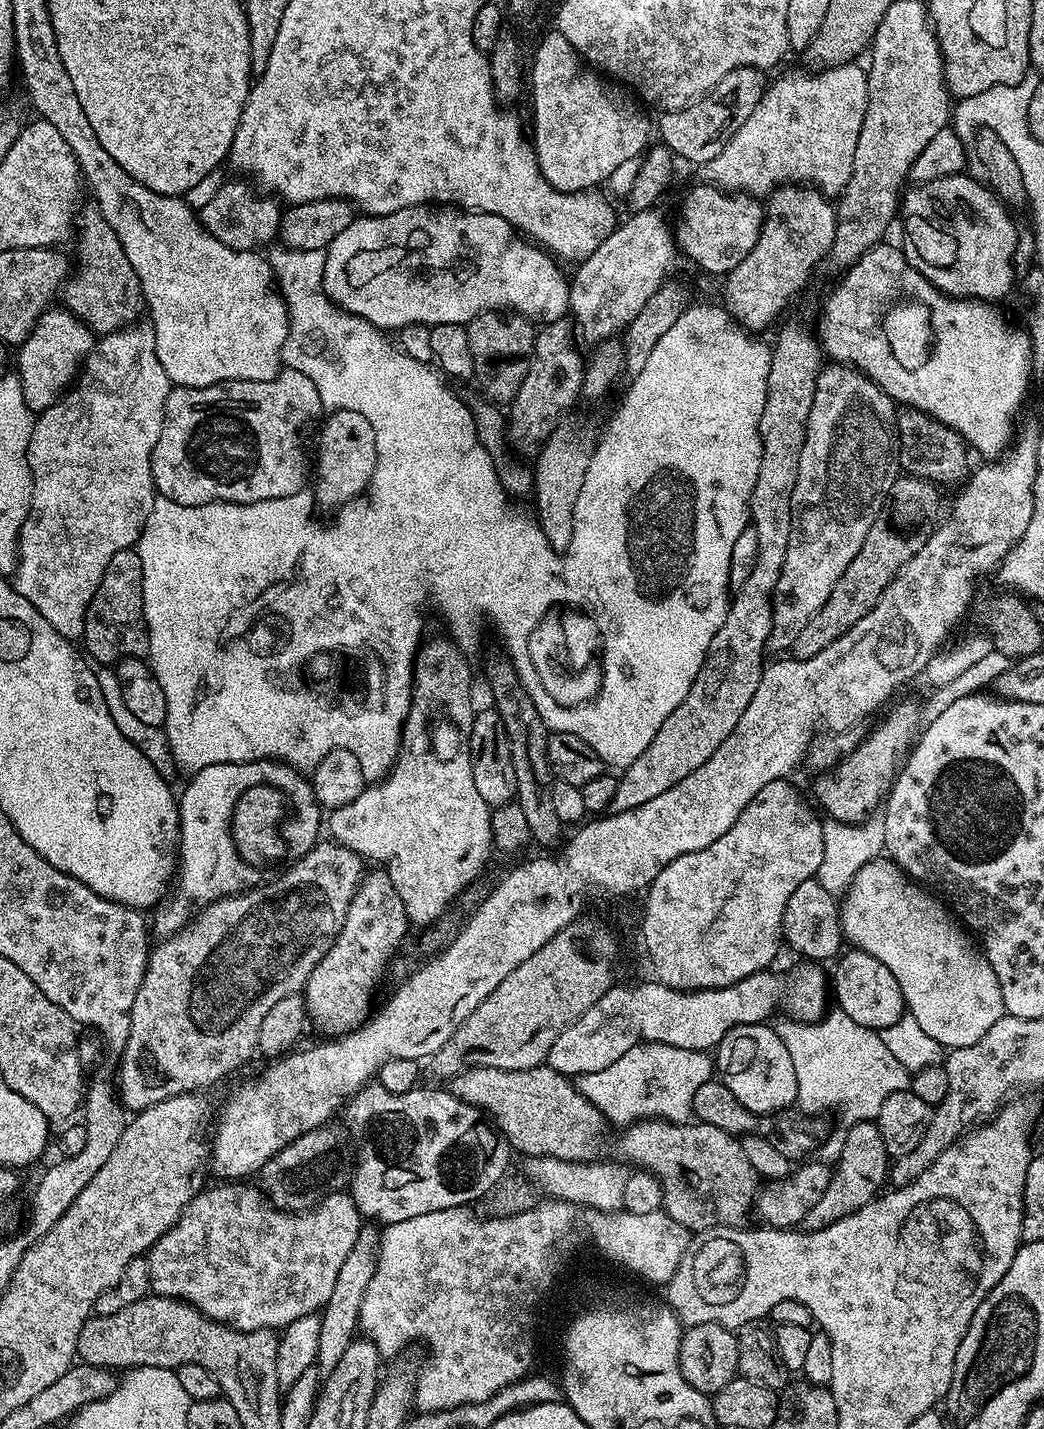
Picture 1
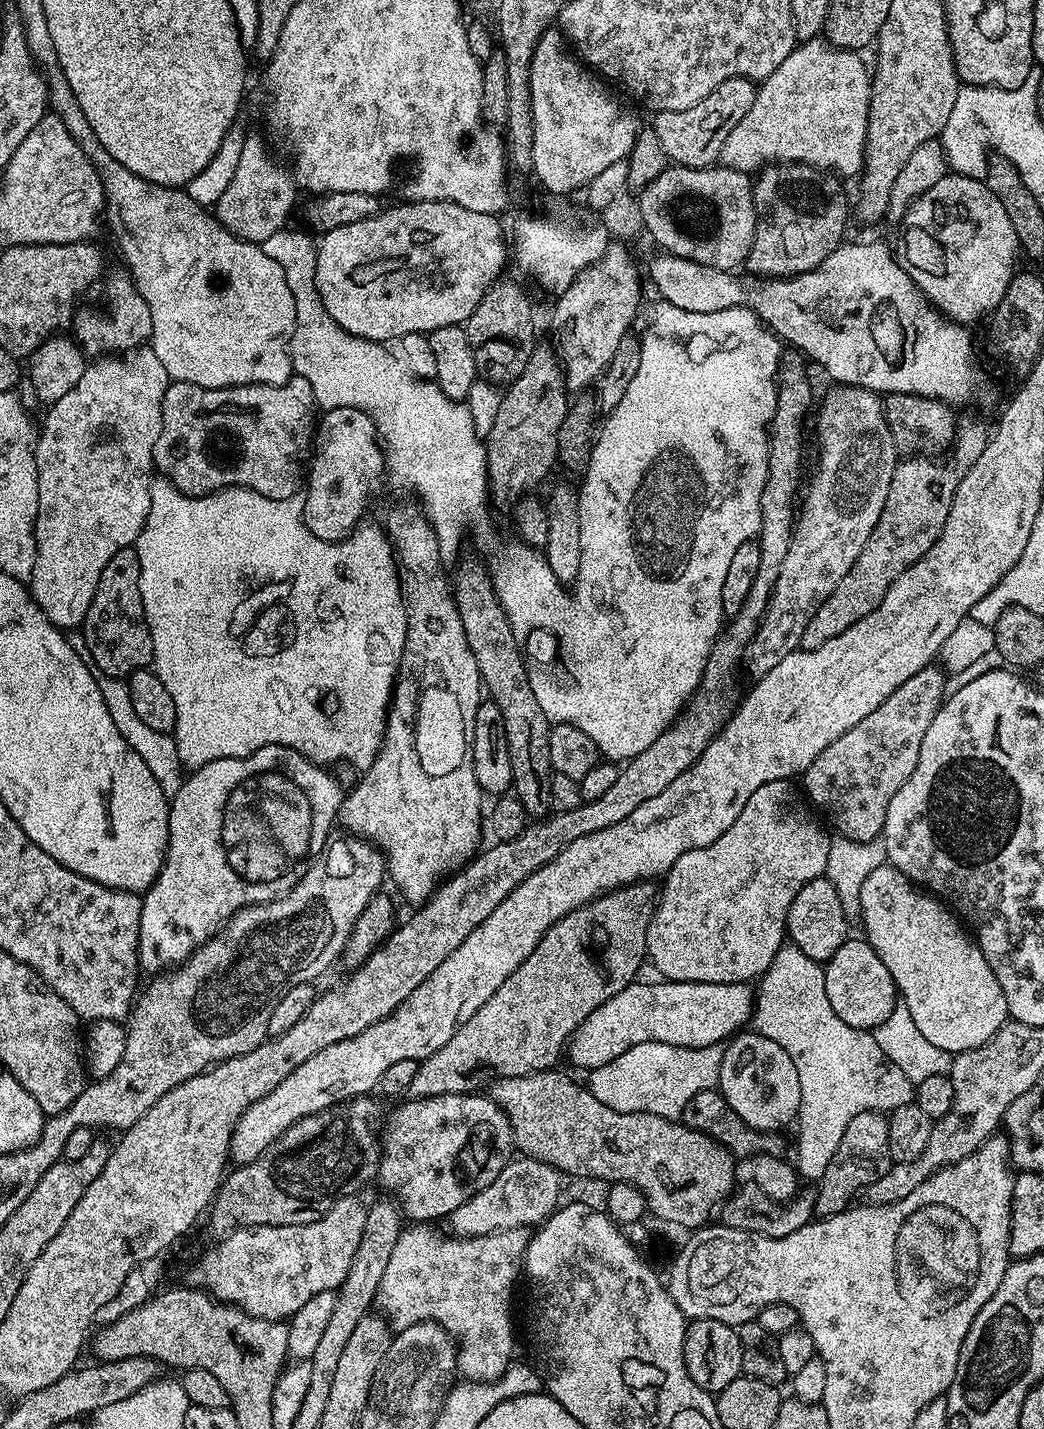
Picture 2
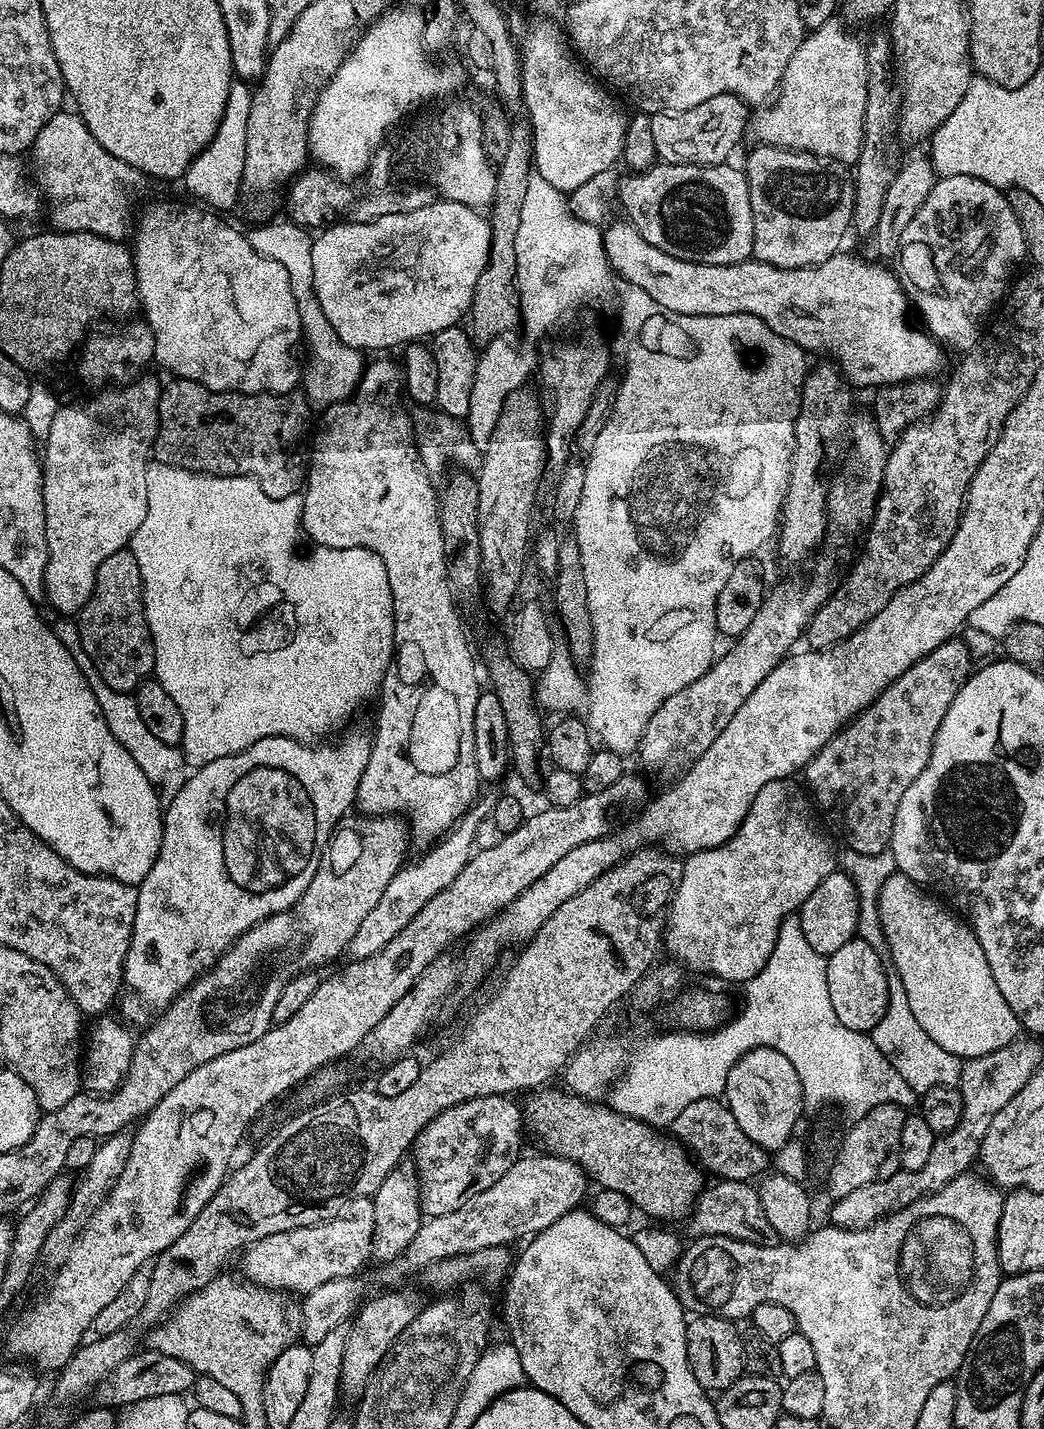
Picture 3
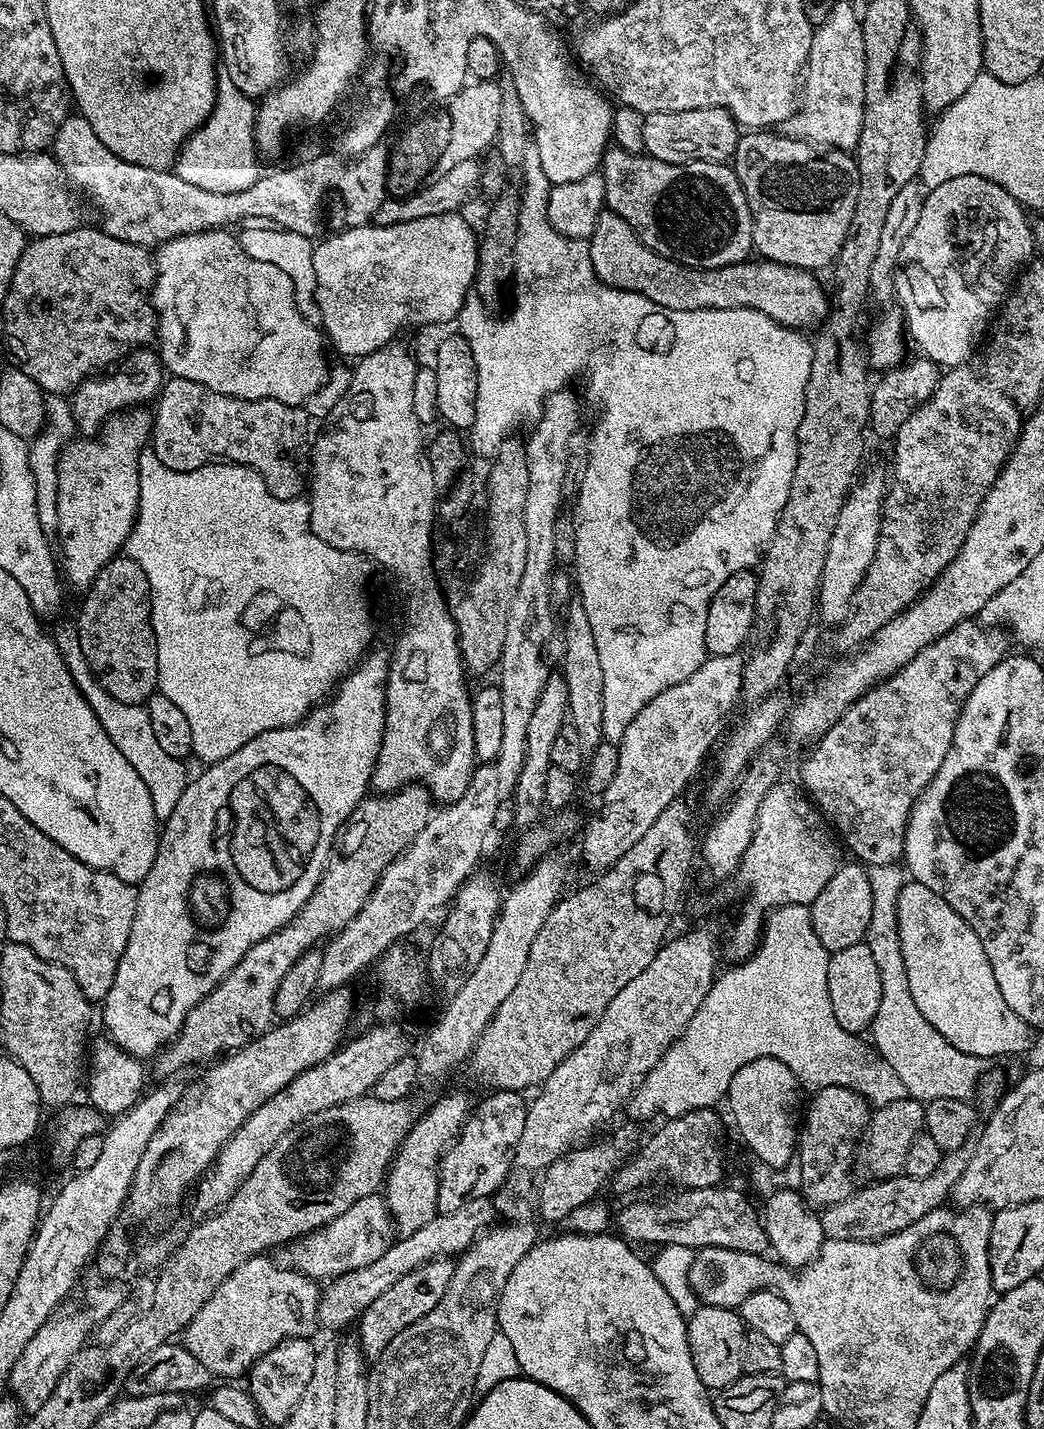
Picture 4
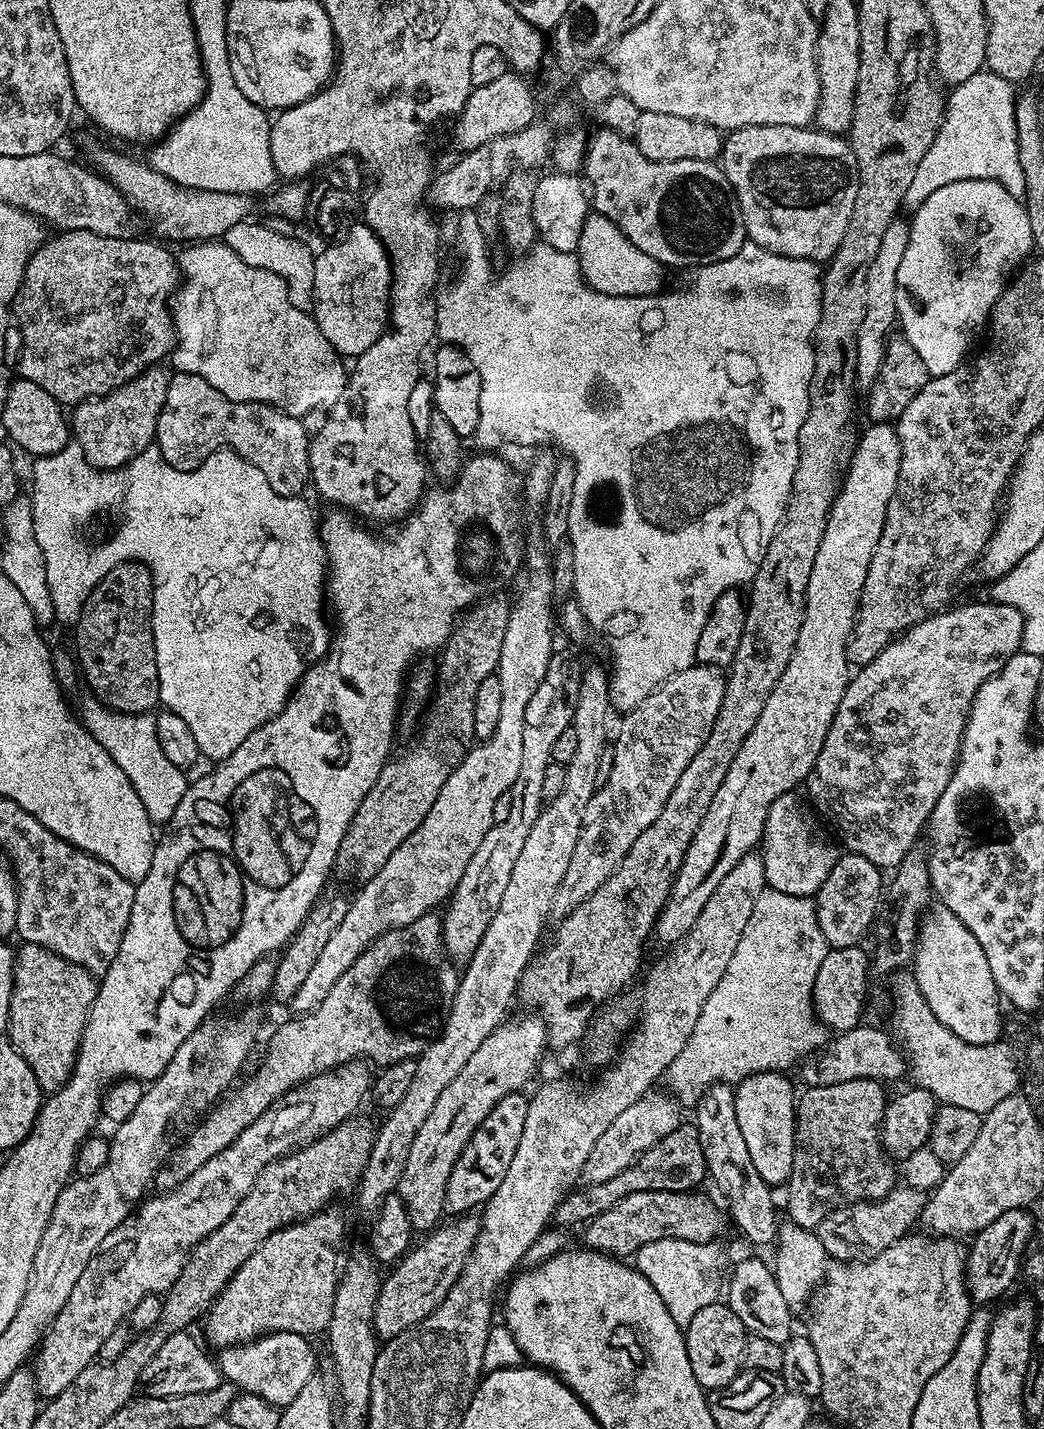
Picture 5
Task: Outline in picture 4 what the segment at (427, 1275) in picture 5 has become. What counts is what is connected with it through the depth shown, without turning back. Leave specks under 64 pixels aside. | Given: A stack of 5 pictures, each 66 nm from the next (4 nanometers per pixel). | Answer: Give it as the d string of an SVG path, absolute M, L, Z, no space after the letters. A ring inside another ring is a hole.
M448 1258L426 1262L418 1266L418 1270L410 1270L406 1278L398 1278L398 1282L390 1286L390 1290L378 1294L378 1298L374 1298L370 1306L366 1306L358 1321L358 1343L365 1357L380 1356L382 1350L386 1350L386 1346L390 1346L390 1342L394 1342L394 1338L398 1338L398 1334L406 1330L406 1326L418 1322L418 1318L430 1314L430 1310L434 1310L434 1306L442 1302L442 1294L446 1294L446 1286L450 1286L453 1267L453 1261Z

